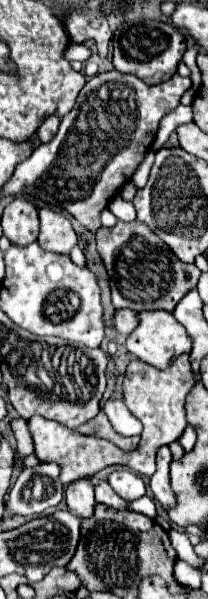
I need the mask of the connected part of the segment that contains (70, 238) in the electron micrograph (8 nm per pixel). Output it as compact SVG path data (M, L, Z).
M51 208L39 210L41 220L41 232L39 232L39 244L43 250L57 252L57 254L69 254L69 250L77 244L77 234L71 226L71 222Z

